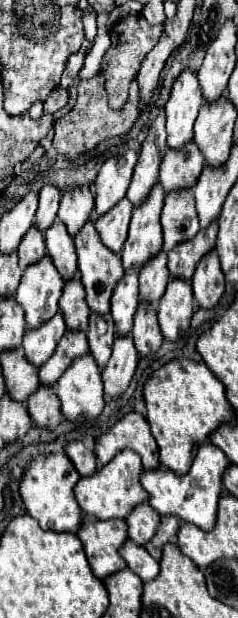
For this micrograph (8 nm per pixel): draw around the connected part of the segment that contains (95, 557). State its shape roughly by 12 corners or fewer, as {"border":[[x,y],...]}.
{"border":[[82,520],[76,532],[96,578],[126,568],[122,520]]}

